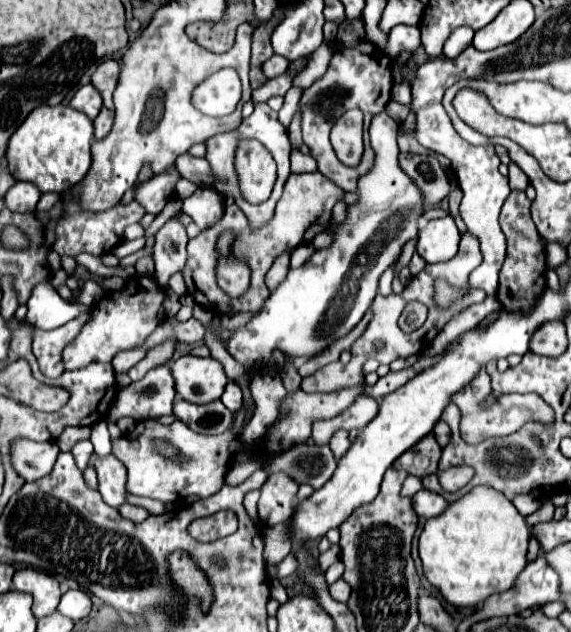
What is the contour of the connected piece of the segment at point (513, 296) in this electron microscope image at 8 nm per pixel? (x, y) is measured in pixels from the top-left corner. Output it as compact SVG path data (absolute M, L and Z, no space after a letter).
M511 190L507 202L503 204L501 216L499 216L501 230L507 238L507 256L505 256L505 264L501 268L501 274L499 274L497 300L499 300L501 308L509 308L515 312L517 312L517 308L529 308L529 304L533 304L533 300L537 300L537 296L541 296L541 292L547 288L545 242L539 236L539 232L531 220L529 204L531 202L529 202L525 192Z

